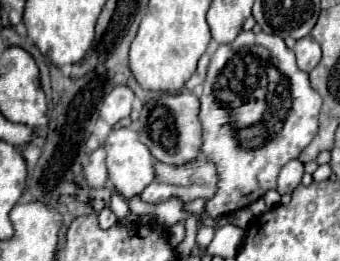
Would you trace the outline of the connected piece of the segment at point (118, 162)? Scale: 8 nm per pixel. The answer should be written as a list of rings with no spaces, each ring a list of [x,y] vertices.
[[[119,127],[113,129],[107,139],[105,139],[105,151],[107,151],[107,171],[109,171],[109,181],[115,187],[117,193],[121,193],[125,199],[141,197],[143,189],[153,181],[155,177],[155,159],[149,153],[149,149],[141,143],[139,133],[131,127]]]

